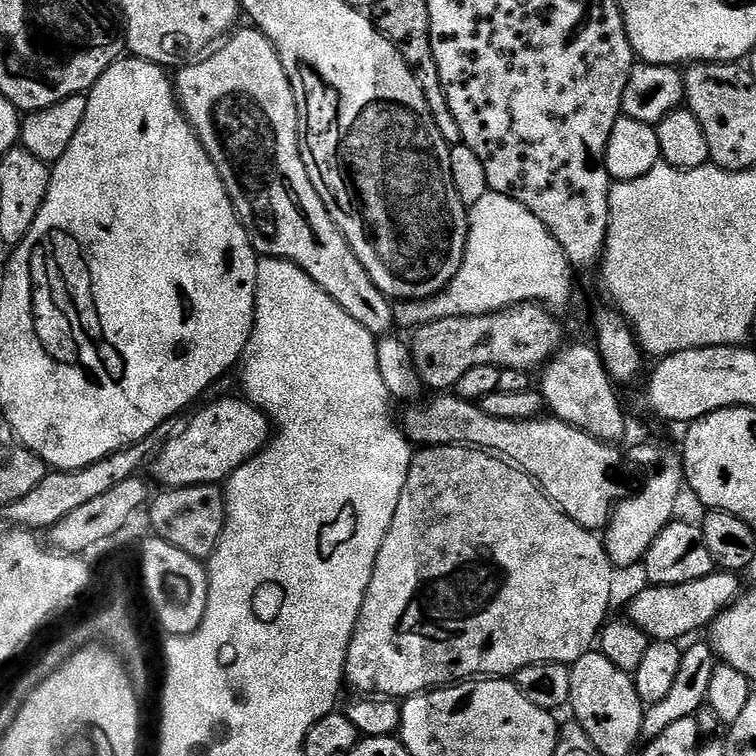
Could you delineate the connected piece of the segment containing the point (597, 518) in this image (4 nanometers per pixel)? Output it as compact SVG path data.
M436 394L433 400L425 404L416 402L404 416L403 435L416 446L455 446L457 448L477 448L480 452L489 452L513 468L525 472L540 487L545 498L566 518L578 522L578 526L589 530L603 530L608 526L612 510L625 499L624 468L626 460L619 447L611 443L595 440L590 434L570 426L555 418L533 418L531 420L506 420L494 418L483 412L479 403L461 400L454 394Z

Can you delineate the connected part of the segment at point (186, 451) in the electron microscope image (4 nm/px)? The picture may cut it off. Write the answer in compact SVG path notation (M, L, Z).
M228 396L225 400L212 400L205 408L197 407L191 413L192 417L188 420L188 425L177 434L176 437L165 439L163 448L156 453L151 461L152 468L151 479L158 483L164 484L165 489L169 488L193 488L194 486L220 486L227 481L229 476L234 474L249 460L250 457L256 456L263 446L270 439L270 426L267 417L257 411L252 404L243 398Z

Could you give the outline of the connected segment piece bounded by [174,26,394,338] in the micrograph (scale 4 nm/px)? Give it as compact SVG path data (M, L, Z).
M255 26L247 27L248 28L242 29L241 32L239 32L239 30L233 31L231 35L229 35L227 39L219 45L219 47L212 50L217 50L217 52L209 51L207 55L200 58L205 58L205 60L197 59L195 62L185 63L183 67L175 73L174 91L180 106L180 111L183 112L184 118L187 120L189 127L191 127L192 131L195 132L197 139L200 140L201 146L206 150L206 154L210 158L210 162L216 167L216 173L220 176L222 186L226 190L226 194L234 206L236 215L239 216L241 224L243 224L245 230L248 231L248 238L252 242L253 249L255 249L261 257L275 257L277 260L289 260L290 263L298 265L298 267L301 268L301 270L303 270L303 272L306 273L307 276L309 276L309 278L314 281L314 283L317 284L317 286L319 286L327 296L334 298L334 302L338 302L338 306L342 306L342 310L344 310L346 314L354 320L354 322L358 322L358 326L365 328L371 336L383 338L389 335L394 328L390 301L388 297L383 296L382 293L379 292L379 290L370 282L370 278L362 270L362 266L358 262L356 255L352 253L350 246L345 242L344 235L337 230L335 222L333 222L330 218L330 214L326 210L326 206L318 198L318 194L314 190L314 186L310 182L310 178L304 169L302 144L298 139L298 109L296 107L296 100L292 96L292 87L290 86L290 82L282 70L282 62L278 58L278 54L274 50L272 43L267 40Z

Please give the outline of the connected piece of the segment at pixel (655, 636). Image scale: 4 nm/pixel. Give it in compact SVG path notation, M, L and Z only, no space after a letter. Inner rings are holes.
M714 570L706 578L681 584L658 584L647 586L628 604L627 619L638 630L648 635L649 641L683 641L683 636L692 636L696 631L707 629L719 612L724 612L741 595L739 575L723 570Z

